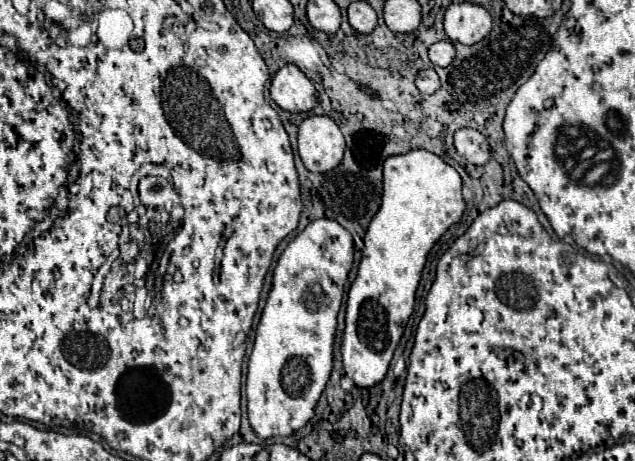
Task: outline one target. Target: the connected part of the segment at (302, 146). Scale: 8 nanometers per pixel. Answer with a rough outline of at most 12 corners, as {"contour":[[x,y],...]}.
{"contour":[[314,115],[298,129],[308,171],[342,161],[344,135],[330,117]]}

